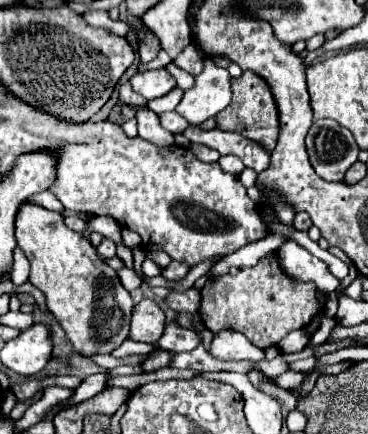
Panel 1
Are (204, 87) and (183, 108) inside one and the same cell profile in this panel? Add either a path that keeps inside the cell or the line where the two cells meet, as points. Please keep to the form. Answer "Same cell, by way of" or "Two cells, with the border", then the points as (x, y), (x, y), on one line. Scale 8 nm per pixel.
Same cell, by way of (193, 108)

